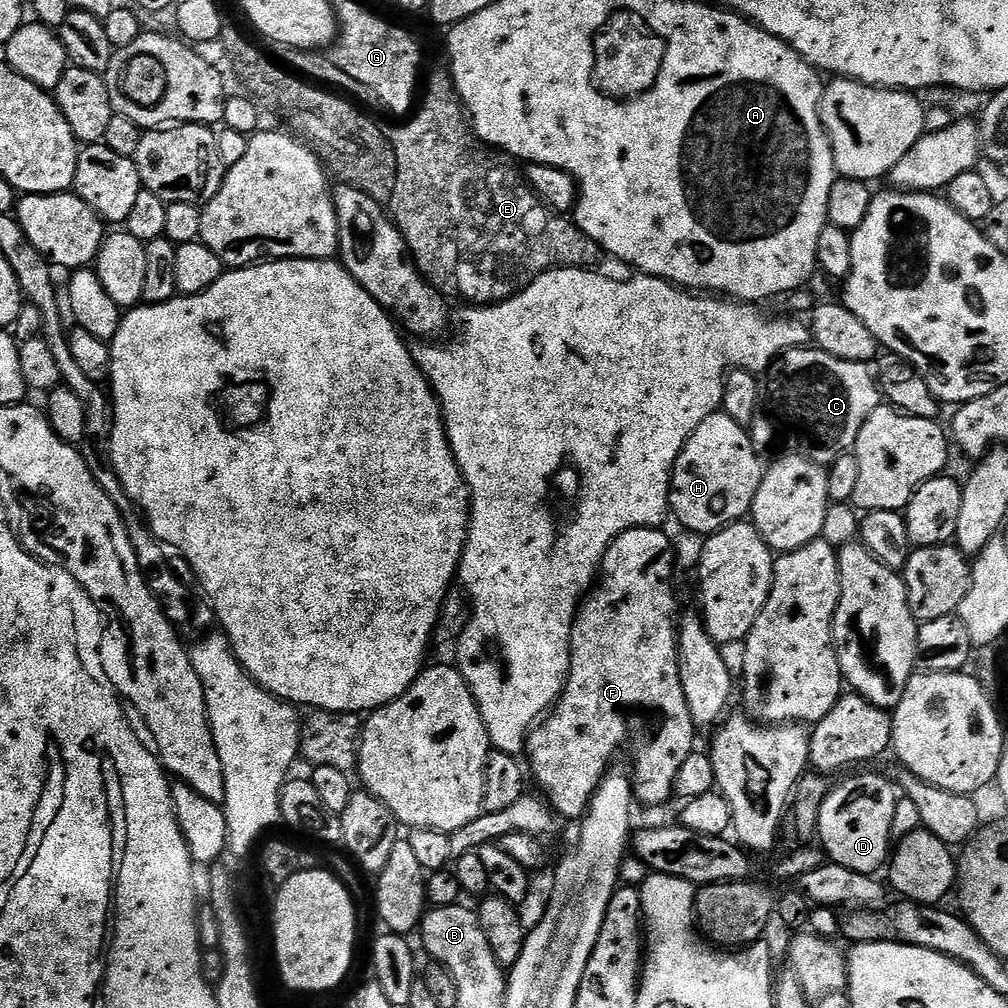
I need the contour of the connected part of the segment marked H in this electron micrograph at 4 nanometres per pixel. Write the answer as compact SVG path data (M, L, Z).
M718 410L694 430L674 466L672 492L668 495L671 515L680 519L682 527L703 534L743 521L751 513L765 471L749 429Z

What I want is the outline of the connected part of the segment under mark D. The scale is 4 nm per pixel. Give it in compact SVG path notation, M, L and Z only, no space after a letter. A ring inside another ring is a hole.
M864 772L842 781L829 791L820 807L816 836L823 855L831 863L867 876L879 873L879 868L881 871L889 863L894 848L892 827L898 799L897 785L893 781L892 784L884 776Z

